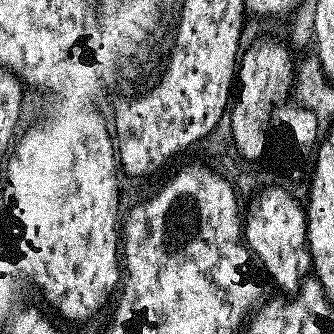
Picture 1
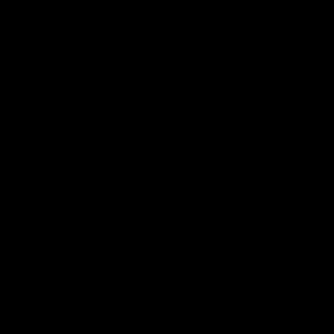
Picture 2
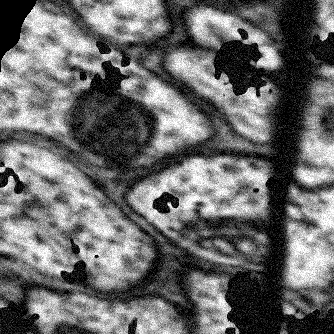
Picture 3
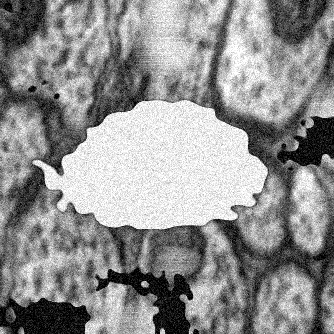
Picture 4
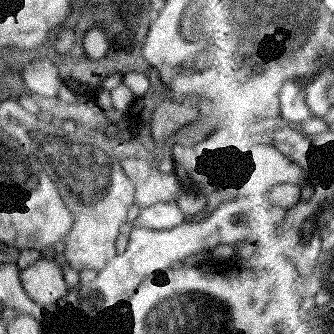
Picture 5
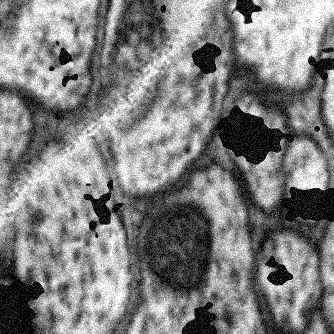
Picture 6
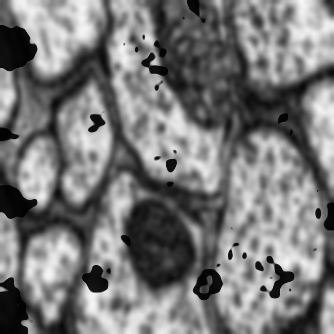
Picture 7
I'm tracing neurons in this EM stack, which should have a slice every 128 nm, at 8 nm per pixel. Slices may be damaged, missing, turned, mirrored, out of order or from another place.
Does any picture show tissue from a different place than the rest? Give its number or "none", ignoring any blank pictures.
5

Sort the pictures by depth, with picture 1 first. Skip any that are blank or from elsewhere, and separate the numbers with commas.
1, 7, 6, 3, 4

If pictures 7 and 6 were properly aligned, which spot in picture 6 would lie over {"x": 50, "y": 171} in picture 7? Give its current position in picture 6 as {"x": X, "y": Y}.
{"x": 289, "y": 165}

